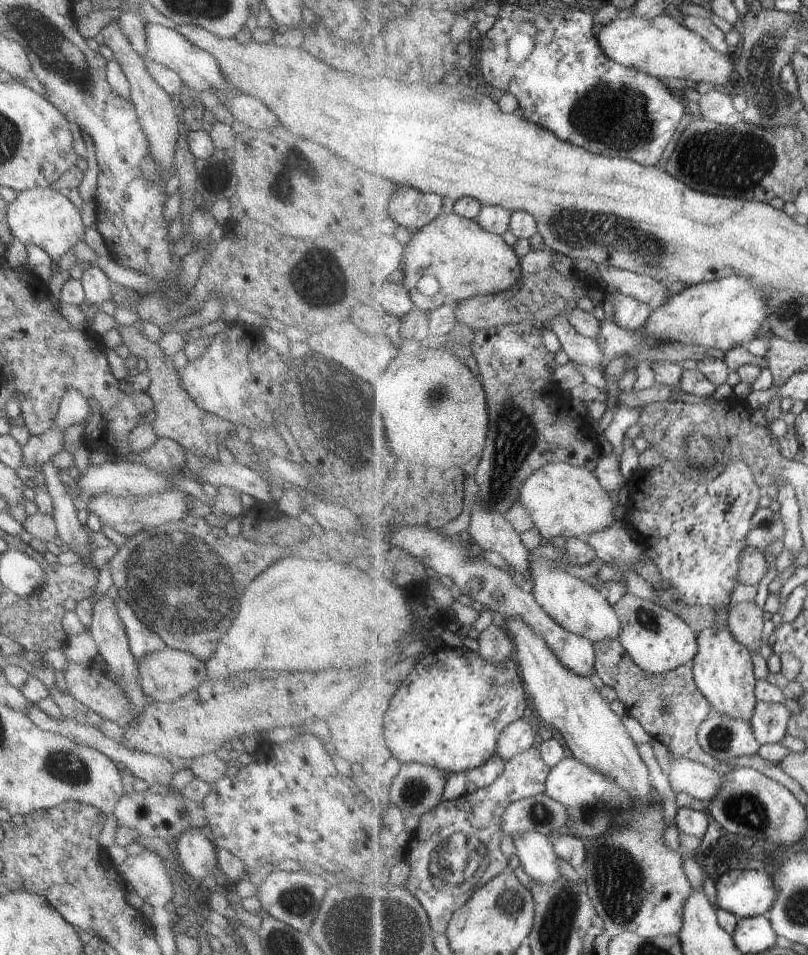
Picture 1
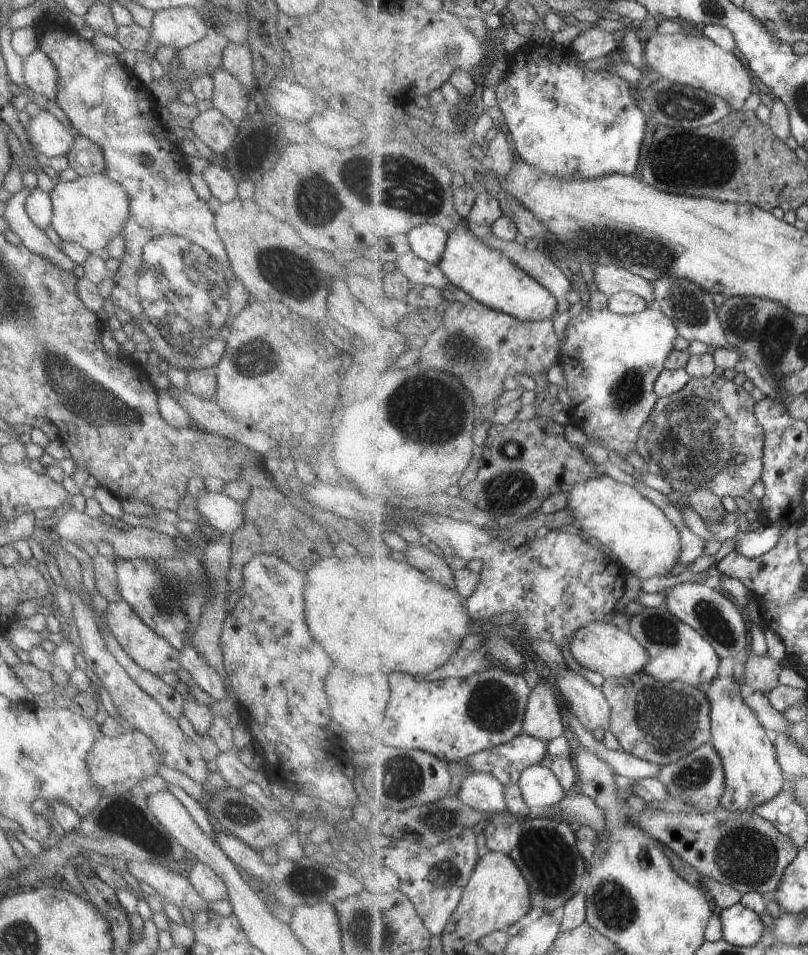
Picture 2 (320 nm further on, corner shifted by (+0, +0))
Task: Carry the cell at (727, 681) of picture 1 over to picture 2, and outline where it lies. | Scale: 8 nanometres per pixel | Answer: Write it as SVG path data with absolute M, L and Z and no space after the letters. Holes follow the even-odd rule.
M718 676L705 691L712 704L712 745L721 757L726 776L722 807L730 811L752 812L779 797L788 780L781 766L776 747L769 740L769 730L757 720L754 711L743 702L749 689L741 688L733 677ZM725 688L730 688L725 697ZM754 713L754 714L753 714Z

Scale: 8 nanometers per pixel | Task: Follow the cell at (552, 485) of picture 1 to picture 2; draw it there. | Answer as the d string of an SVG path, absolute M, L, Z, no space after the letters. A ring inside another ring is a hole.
M604 474L586 483L577 483L569 494L568 508L574 520L572 528L583 528L592 540L606 546L631 576L649 580L653 576L671 574L679 564L681 532L659 506L633 486Z

